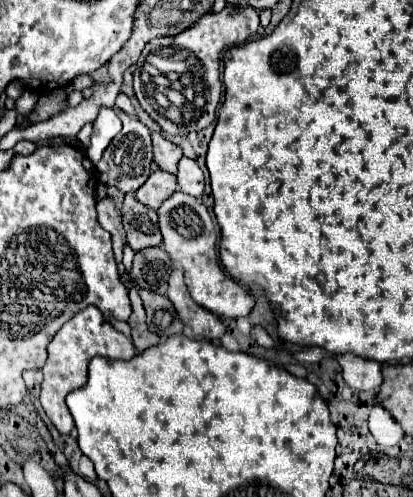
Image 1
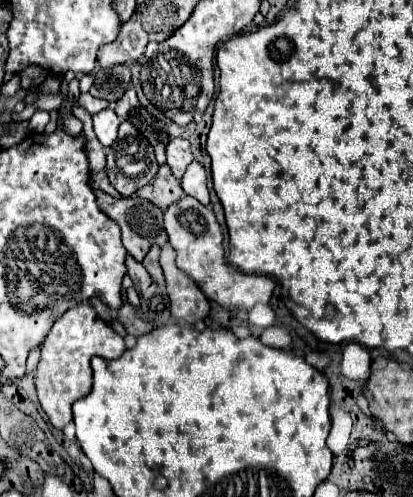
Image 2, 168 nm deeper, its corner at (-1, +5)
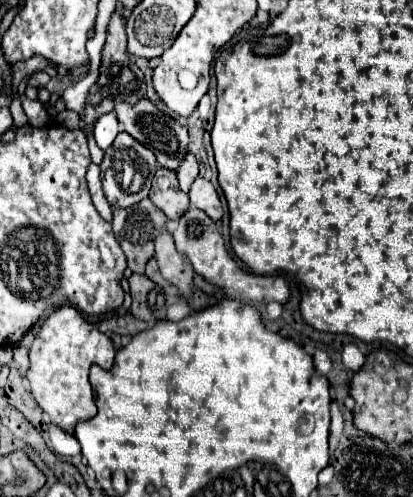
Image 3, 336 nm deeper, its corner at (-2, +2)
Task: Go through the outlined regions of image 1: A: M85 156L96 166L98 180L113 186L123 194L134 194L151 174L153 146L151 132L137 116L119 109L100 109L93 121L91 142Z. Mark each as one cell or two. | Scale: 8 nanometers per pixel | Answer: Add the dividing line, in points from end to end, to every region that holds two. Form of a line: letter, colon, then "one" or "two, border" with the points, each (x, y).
A: two, border (115, 109), (114, 111), (119, 118), (121, 127), (103, 150), (96, 166)

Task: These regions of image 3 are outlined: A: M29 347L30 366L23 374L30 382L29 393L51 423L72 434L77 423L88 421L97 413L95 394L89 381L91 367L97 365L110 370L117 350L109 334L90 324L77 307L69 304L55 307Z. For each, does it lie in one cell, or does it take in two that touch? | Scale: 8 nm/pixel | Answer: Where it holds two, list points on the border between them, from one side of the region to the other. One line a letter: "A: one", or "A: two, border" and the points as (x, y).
A: one

